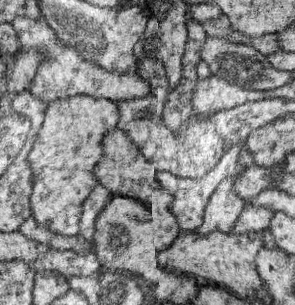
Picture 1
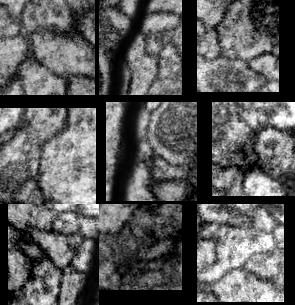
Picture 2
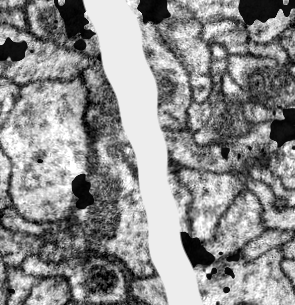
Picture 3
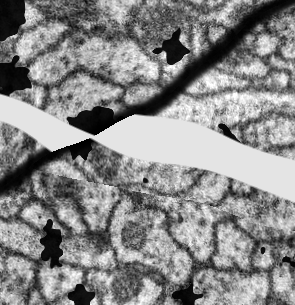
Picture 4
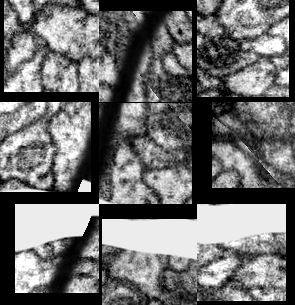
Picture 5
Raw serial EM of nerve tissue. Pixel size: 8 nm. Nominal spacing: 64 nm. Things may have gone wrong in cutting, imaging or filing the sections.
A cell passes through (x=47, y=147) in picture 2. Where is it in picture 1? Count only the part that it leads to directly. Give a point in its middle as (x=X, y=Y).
(x=67, y=148)

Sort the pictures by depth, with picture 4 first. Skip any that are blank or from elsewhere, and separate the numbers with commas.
4, 1, 3, 5, 2

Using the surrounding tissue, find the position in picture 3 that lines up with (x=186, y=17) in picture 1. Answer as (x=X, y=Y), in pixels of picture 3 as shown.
(x=206, y=33)

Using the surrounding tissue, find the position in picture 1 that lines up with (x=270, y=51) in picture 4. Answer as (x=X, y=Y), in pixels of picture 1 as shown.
(x=290, y=64)

